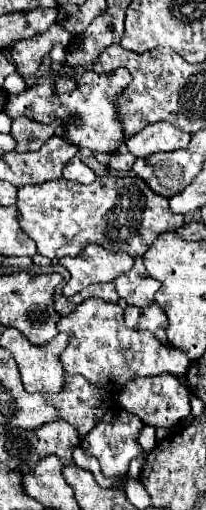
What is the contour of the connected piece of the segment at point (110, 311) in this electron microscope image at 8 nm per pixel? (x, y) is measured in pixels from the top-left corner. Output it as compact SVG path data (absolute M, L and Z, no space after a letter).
M85 299L71 315L59 319L59 331L73 331L67 349L61 353L61 363L69 375L83 375L97 387L111 389L115 393L135 377L153 377L161 373L185 375L189 367L187 355L175 347L165 347L149 331L133 331L123 323L123 309L117 303L103 299Z

